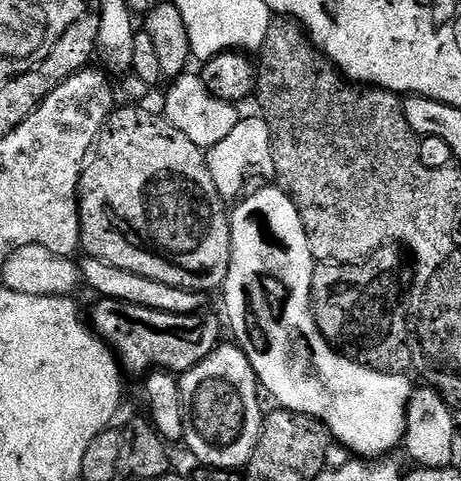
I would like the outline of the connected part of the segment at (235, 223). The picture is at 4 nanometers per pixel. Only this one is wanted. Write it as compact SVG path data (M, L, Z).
M276 185L264 187L252 195L247 194L231 212L230 232L232 233L233 257L229 262L228 277L225 279L225 285L220 288L220 296L226 302L225 322L228 324L228 331L234 334L233 342L242 348L242 352L248 357L252 369L258 375L259 384L275 399L279 408L311 415L313 419L318 419L329 429L331 436L338 439L347 447L348 450L354 451L358 457L386 457L391 454L390 451L394 446L403 442L406 433L406 410L410 394L416 390L415 384L410 384L409 374L394 374L392 372L378 372L376 369L365 367L356 361L349 359L348 356L342 355L341 352L334 350L330 342L320 333L320 329L314 320L314 311L310 308L310 294L312 293L312 273L315 269L312 251L308 246L307 230L304 229L303 219L300 217L299 210L296 209L295 203L289 194Z

